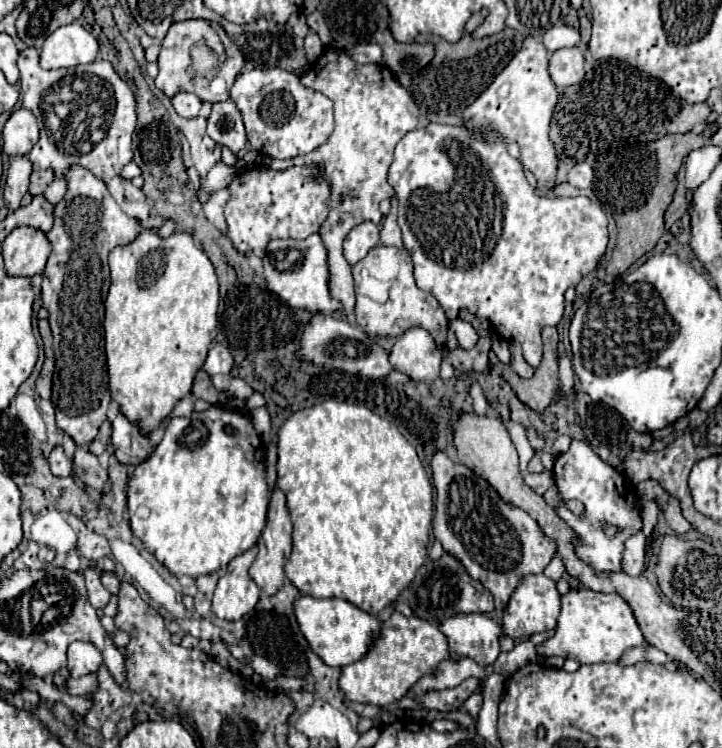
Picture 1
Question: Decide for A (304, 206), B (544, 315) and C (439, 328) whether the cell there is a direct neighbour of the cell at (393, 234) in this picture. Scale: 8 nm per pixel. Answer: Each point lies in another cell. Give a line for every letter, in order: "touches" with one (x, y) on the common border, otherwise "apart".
A: apart
B: touches (397, 220)
C: touches (391, 245)

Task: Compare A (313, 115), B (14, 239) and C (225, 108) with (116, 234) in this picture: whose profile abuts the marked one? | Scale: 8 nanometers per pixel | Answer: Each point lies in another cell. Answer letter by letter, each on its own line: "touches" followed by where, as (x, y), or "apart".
A: apart
B: touches (50, 252)
C: apart

